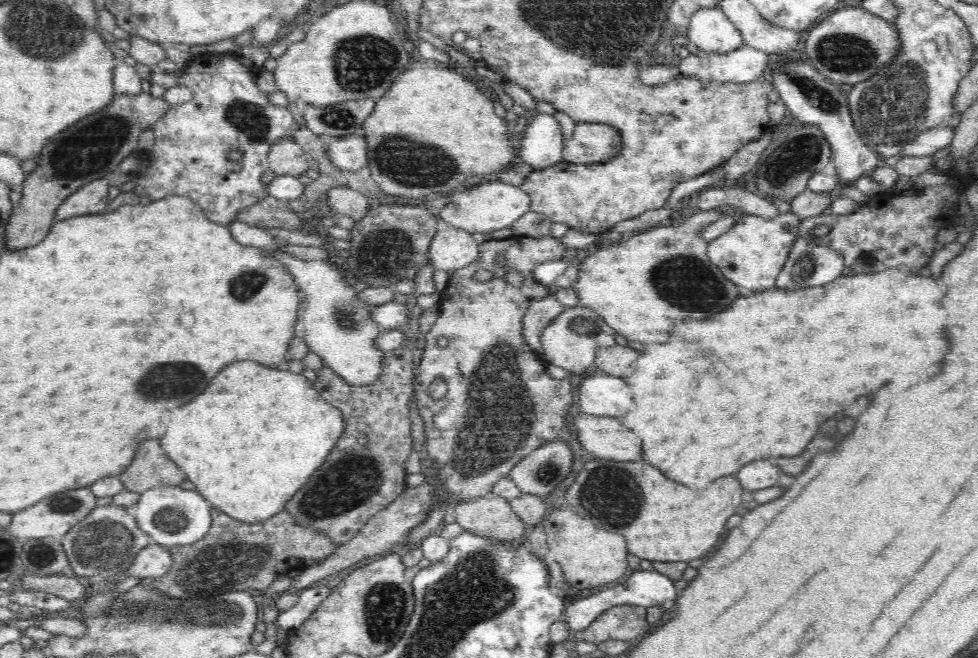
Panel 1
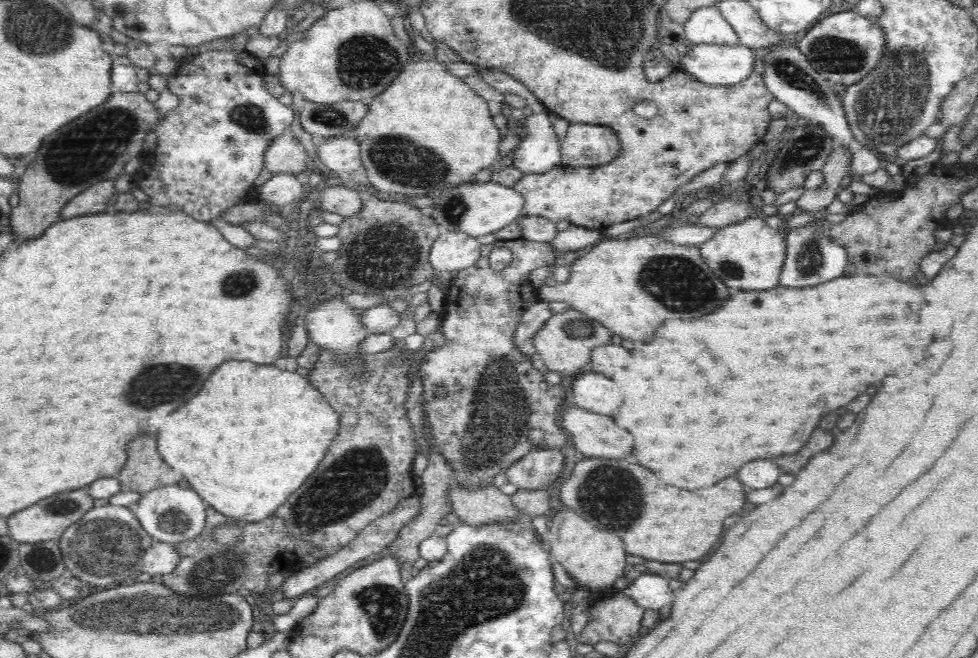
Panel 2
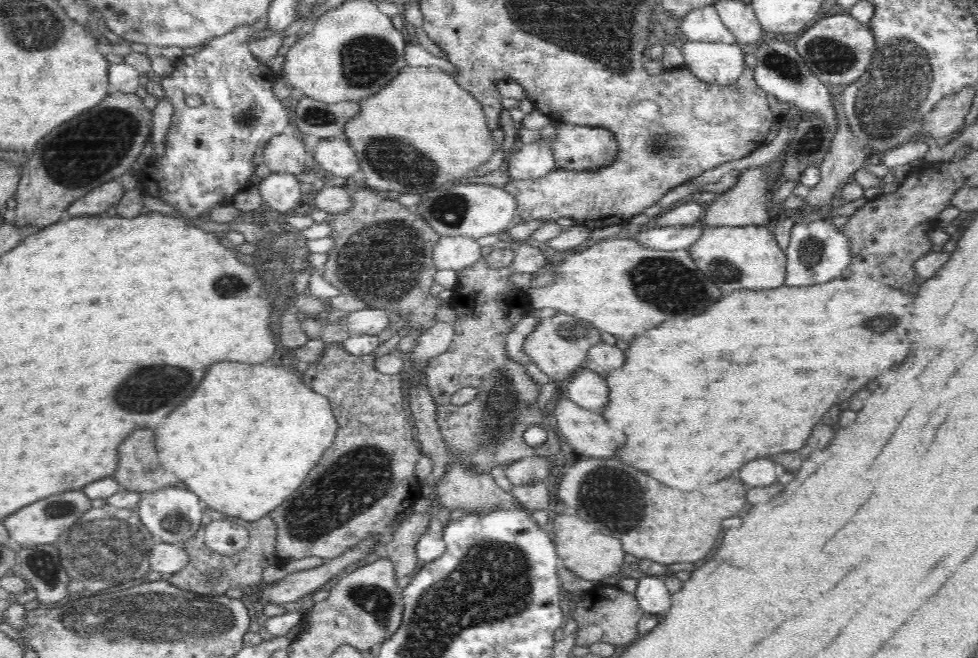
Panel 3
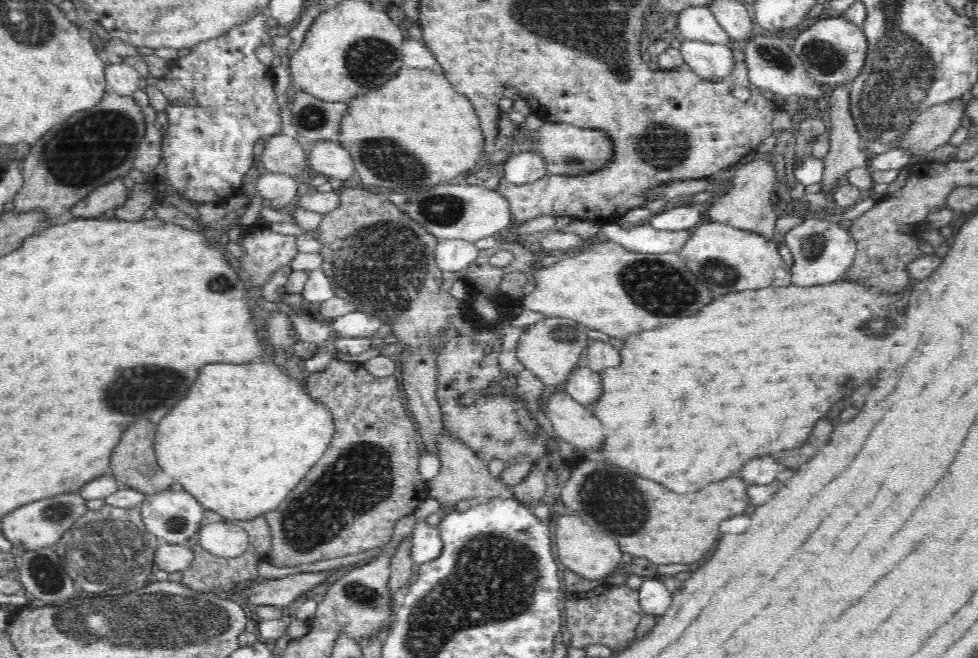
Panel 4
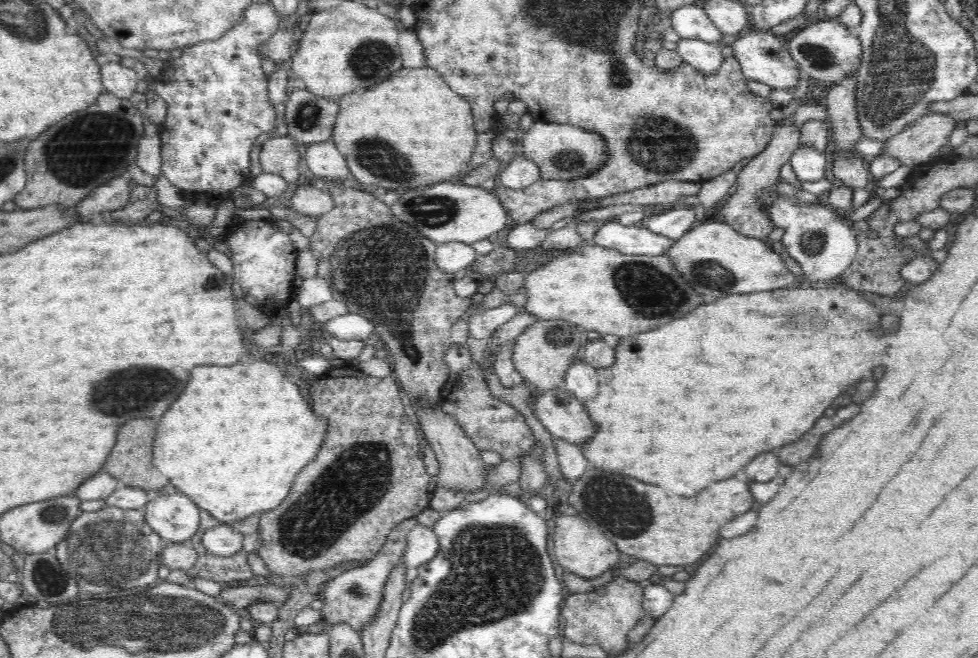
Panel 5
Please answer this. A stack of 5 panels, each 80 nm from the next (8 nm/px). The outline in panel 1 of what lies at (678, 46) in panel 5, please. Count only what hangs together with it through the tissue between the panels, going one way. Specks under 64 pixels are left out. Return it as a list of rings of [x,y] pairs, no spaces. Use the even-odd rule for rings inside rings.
[[[742,45],[740,49],[730,52],[730,54],[719,54],[702,52],[699,49],[697,54],[690,54],[687,58],[680,61],[679,69],[683,75],[693,76],[706,82],[740,82],[756,80],[762,77],[765,70],[772,68],[772,60],[774,57],[764,51]]]

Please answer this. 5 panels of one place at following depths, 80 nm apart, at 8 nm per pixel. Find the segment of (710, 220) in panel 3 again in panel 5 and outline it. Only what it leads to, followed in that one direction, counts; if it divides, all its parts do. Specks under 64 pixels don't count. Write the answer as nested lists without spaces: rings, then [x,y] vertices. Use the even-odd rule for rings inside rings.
[[[793,114],[782,123],[775,123],[773,129],[772,140],[768,142],[766,148],[760,154],[757,154],[750,162],[746,162],[742,166],[742,170],[738,173],[735,193],[724,201],[714,217],[728,223],[734,230],[740,231],[741,234],[752,235],[754,238],[766,238],[775,228],[767,213],[768,207],[759,198],[760,194],[763,193],[763,190],[775,184],[779,177],[780,168],[786,162],[789,162],[792,153],[802,144],[799,128],[794,122]],[[761,205],[765,206],[764,211],[760,210]]]

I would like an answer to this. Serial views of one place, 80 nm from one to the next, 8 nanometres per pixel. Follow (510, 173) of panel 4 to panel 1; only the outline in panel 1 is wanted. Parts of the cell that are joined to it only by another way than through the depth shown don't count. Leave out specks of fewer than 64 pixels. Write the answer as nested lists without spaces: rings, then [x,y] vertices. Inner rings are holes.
[[[538,112],[535,117],[529,118],[521,145],[519,145],[518,156],[522,160],[520,164],[527,164],[534,171],[558,164],[562,160],[561,156],[565,142],[560,130],[560,124],[556,121],[554,115]]]

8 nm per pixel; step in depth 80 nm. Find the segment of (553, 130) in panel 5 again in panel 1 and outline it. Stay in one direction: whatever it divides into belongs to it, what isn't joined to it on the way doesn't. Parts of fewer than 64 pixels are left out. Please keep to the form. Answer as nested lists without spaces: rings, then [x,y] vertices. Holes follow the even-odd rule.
[[[602,122],[575,123],[572,138],[565,142],[561,158],[566,163],[610,161],[622,150],[619,131]]]

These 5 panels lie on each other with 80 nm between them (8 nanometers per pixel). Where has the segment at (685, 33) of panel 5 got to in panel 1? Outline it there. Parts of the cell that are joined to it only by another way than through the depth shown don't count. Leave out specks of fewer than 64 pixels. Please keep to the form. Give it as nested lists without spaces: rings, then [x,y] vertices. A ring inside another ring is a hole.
[[[718,6],[697,10],[691,16],[685,35],[702,52],[719,56],[730,54],[744,45],[741,31]]]

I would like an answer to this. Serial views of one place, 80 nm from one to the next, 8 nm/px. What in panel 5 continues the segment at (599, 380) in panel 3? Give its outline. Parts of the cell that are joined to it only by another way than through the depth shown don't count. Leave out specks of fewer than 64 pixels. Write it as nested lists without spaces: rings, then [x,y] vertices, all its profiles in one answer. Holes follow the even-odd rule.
[[[581,357],[566,370],[562,385],[579,401],[588,401],[592,394],[596,394],[596,370],[584,362]]]

